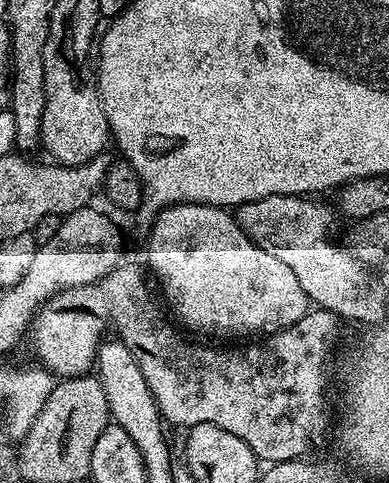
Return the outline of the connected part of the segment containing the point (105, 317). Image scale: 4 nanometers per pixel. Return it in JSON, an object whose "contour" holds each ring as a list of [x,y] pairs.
{"contour":[[[121,265],[115,267],[105,279],[59,291],[53,299],[44,302],[32,319],[30,339],[32,335],[32,347],[41,359],[39,362],[53,376],[72,379],[75,375],[86,375],[93,370],[100,344],[109,334],[109,327],[115,338],[134,353],[138,369],[142,369],[142,377],[146,377],[146,385],[150,385],[150,393],[160,414],[169,424],[177,423],[181,429],[207,423],[218,425],[218,429],[226,429],[226,433],[242,437],[257,460],[268,465],[305,458],[315,443],[327,437],[328,426],[332,423],[332,415],[328,412],[328,362],[332,359],[332,350],[340,335],[342,320],[339,315],[323,309],[309,309],[285,331],[269,334],[264,347],[236,347],[233,351],[187,343],[168,324],[169,316],[165,315],[160,312],[143,273],[136,267]]]}

